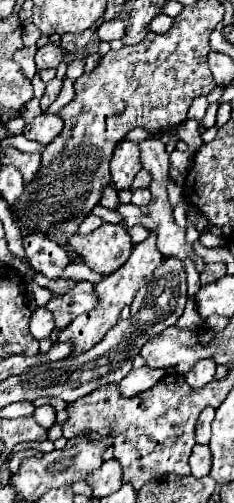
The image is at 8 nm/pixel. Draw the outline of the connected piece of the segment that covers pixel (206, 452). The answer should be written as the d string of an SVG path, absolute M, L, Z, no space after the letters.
M194 445L190 455L190 469L194 477L204 477L210 473L210 447L208 445Z

